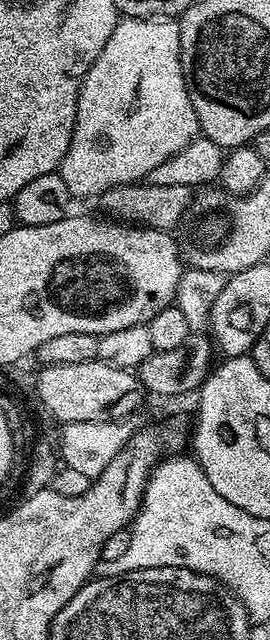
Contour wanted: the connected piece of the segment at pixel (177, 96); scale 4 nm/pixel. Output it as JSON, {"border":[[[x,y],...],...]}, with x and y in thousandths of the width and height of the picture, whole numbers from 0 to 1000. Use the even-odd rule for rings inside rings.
{"border":[[[578,28],[570,31],[444,30],[430,36],[419,53],[404,53],[404,66],[389,66],[374,84],[359,84],[344,103],[322,111],[304,131],[293,133],[293,158],[285,159],[285,178],[270,197],[270,216],[256,222],[263,250],[230,250],[211,264],[219,275],[248,281],[263,308],[344,306],[352,309],[370,305],[374,297],[526,283],[533,277],[519,269],[507,269],[507,234],[500,231],[537,231],[537,219],[596,219],[596,188],[730,188],[730,178],[715,172],[707,155],[693,145],[693,130],[678,120],[678,105],[663,89],[663,39],[633,28]]]}

